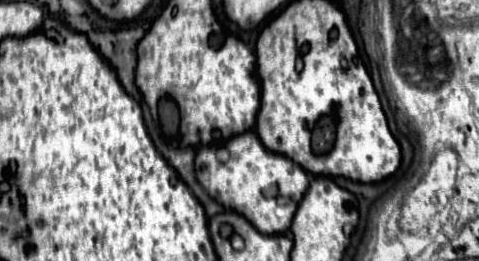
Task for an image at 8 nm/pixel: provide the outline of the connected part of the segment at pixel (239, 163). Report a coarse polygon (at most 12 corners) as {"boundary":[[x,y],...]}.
{"boundary":[[253,130],[227,162],[197,150],[201,186],[259,232],[287,232],[307,172]]}

